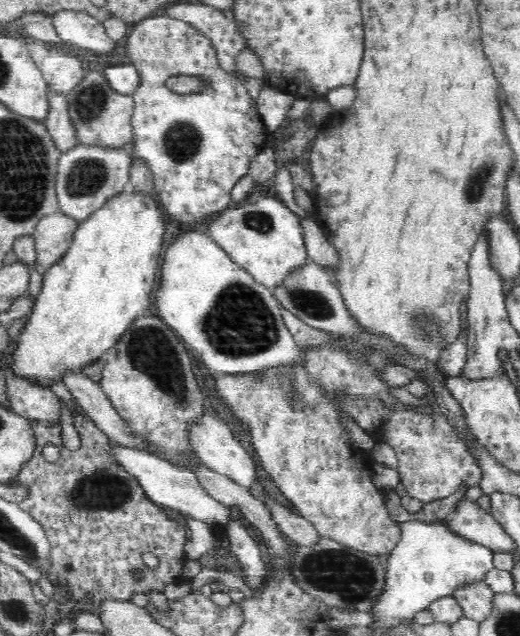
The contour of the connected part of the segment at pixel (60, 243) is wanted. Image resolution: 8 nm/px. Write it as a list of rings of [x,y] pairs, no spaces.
[[[61,210],[45,216],[32,237],[38,263],[46,269],[53,266],[69,249],[79,226],[81,222]]]

